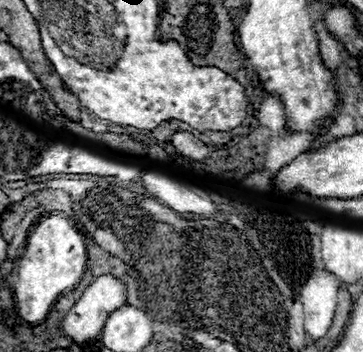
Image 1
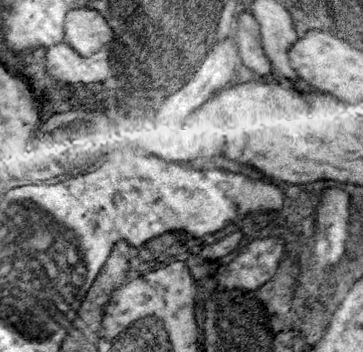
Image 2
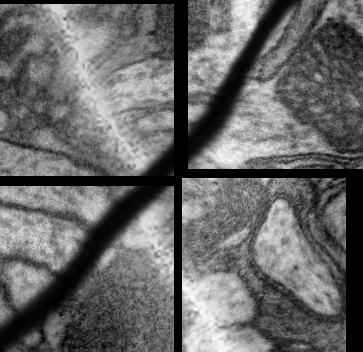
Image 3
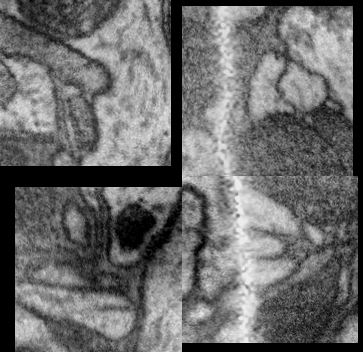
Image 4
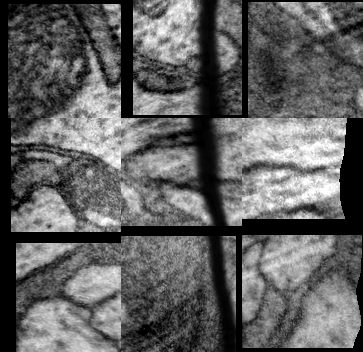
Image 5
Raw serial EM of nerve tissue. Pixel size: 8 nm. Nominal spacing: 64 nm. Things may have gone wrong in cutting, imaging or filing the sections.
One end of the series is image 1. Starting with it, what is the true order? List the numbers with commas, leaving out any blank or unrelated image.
1, 3, 5, 2, 4

